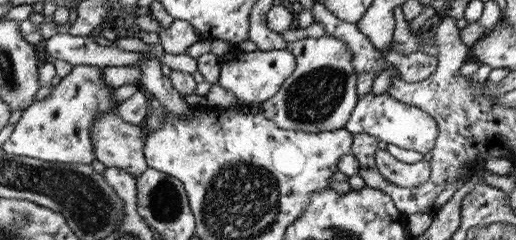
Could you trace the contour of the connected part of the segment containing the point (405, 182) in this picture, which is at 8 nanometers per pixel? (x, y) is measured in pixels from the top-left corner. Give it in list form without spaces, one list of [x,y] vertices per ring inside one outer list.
[[[383,146],[378,147],[375,160],[379,172],[389,182],[403,188],[415,188],[430,179],[430,162],[422,159],[413,164],[407,164],[393,157]]]

